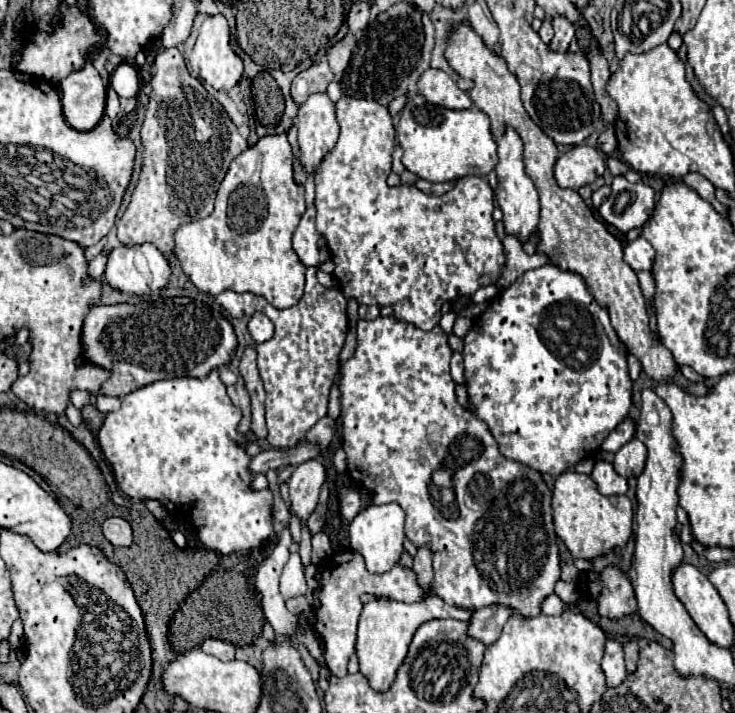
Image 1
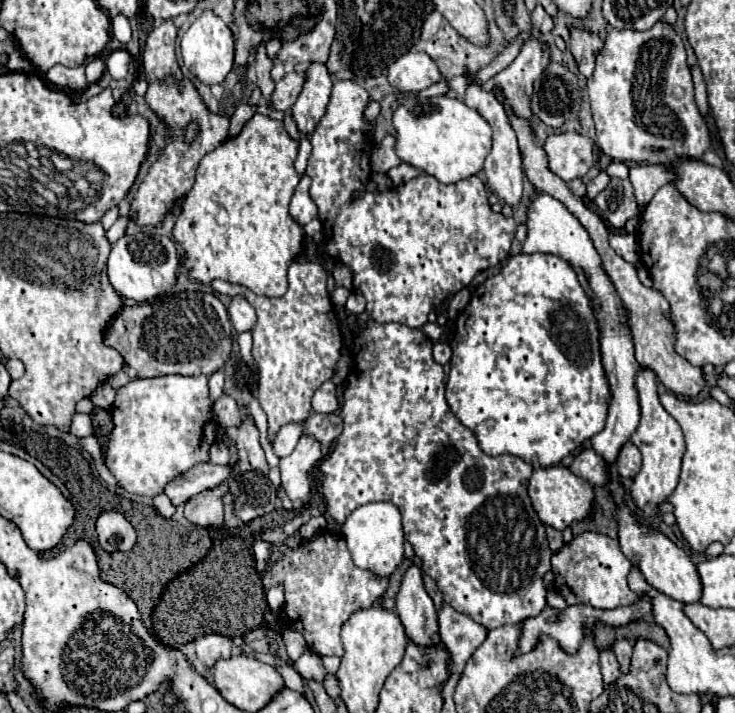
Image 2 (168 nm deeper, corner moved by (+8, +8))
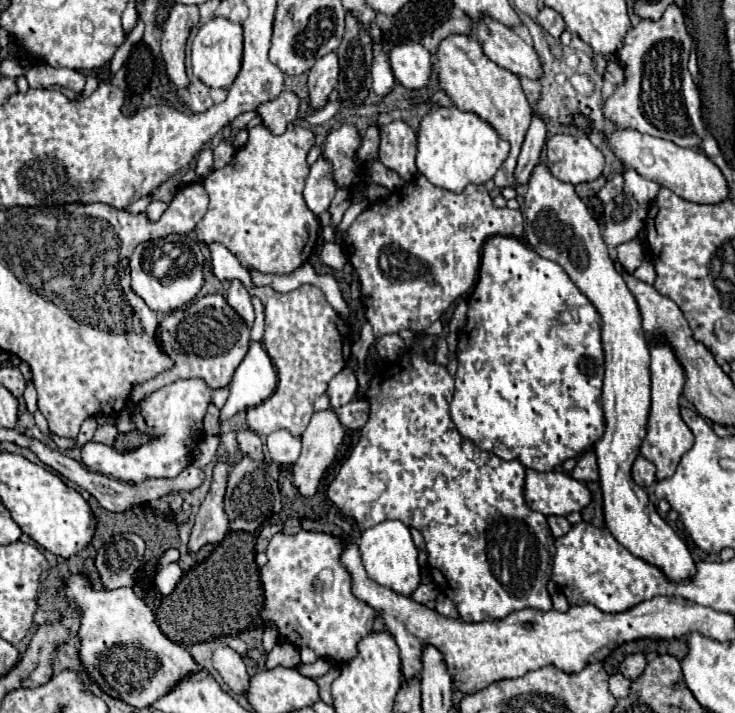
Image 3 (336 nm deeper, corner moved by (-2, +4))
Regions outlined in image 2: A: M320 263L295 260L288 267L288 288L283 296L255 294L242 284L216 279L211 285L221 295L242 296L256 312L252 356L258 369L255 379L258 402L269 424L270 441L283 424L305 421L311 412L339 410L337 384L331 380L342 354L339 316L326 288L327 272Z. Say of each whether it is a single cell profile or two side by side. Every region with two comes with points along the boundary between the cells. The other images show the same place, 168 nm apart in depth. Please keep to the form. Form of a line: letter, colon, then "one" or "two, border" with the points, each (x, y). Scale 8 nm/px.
A: two, border (330, 380), (326, 379), (311, 395), (310, 404), (312, 410)

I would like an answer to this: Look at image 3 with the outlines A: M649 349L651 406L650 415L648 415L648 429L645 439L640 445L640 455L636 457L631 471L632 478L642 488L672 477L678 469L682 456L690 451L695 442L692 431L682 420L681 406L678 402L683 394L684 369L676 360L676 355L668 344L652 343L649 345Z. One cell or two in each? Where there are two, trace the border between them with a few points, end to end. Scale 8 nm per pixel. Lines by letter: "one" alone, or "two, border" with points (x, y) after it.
A: two, border (640, 455), (643, 455), (654, 466), (654, 478), (656, 481)

